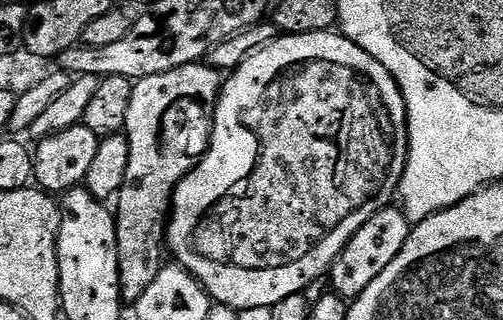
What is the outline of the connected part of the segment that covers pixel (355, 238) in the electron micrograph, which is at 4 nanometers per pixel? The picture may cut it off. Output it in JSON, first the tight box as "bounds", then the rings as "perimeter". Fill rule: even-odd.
{"bounds":[327,207,411,299],"perimeter":[[[401,207],[380,209],[374,217],[367,219],[367,223],[363,223],[363,227],[359,227],[359,231],[351,235],[347,247],[343,247],[327,274],[328,280],[333,280],[332,292],[352,299],[367,291],[369,284],[379,275],[383,275],[384,269],[391,264],[391,259],[395,259],[395,255],[403,251],[403,243],[407,243],[410,228],[411,222]]]}

